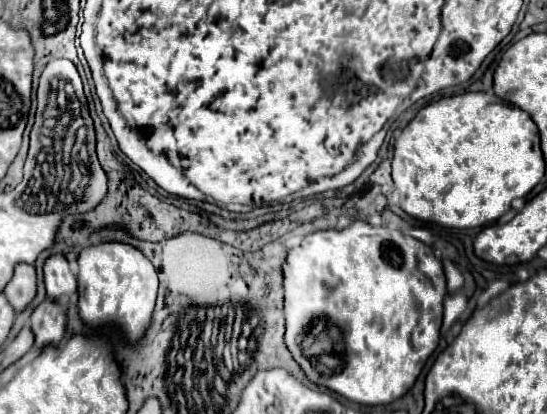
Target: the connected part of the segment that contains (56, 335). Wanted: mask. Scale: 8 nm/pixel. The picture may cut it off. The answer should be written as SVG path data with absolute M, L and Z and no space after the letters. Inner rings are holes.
M45 299L31 315L31 331L35 335L33 349L59 345L65 339L65 309L61 303Z

